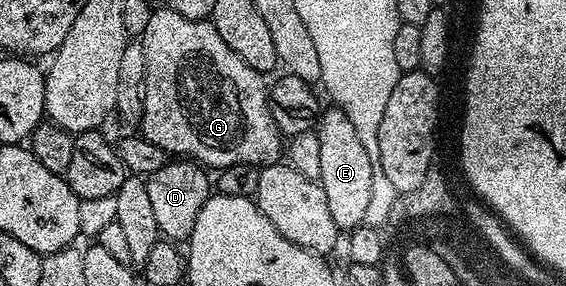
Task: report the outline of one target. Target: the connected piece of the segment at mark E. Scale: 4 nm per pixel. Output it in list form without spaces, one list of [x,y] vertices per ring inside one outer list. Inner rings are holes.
[[[337,105],[330,108],[330,111],[329,108],[322,110],[315,128],[321,158],[319,182],[327,193],[327,205],[331,209],[331,217],[335,217],[335,225],[342,232],[348,233],[365,223],[367,201],[371,201],[371,181],[375,177],[375,165],[371,157],[367,157],[367,149],[363,149],[363,144],[355,133],[355,125],[351,125],[347,113]]]

